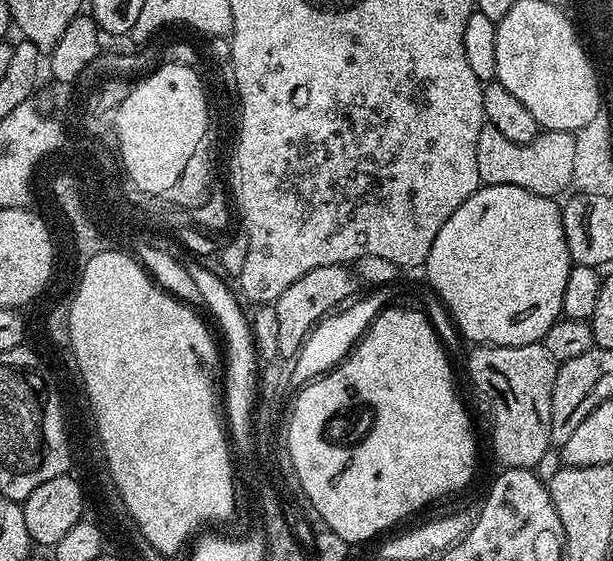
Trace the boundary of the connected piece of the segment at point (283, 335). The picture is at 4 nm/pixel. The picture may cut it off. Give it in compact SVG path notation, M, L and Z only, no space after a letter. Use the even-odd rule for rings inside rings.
M334 264L333 266L317 266L317 270L309 270L309 274L301 274L285 294L273 301L277 310L277 350L283 349L286 358L291 358L295 348L302 348L303 342L310 335L311 329L326 315L334 313L344 302L356 295L356 277L350 267Z

